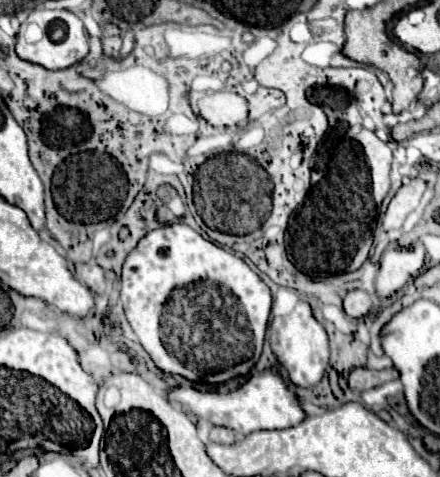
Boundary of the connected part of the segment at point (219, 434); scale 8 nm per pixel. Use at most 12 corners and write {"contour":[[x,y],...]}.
{"contour":[[225,427],[211,429],[211,441],[233,445],[235,433]]}

